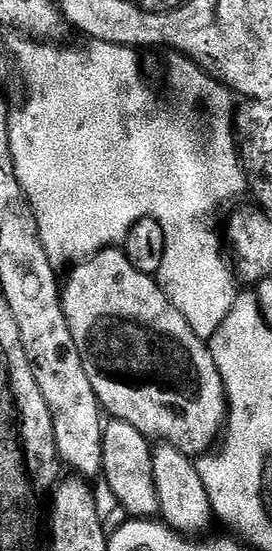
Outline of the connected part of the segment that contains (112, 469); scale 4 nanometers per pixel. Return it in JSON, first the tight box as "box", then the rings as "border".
{"box":[102,418,161,520],"border":[[[111,418],[102,433],[102,475],[114,499],[135,519],[153,520],[161,512],[160,497],[154,480],[154,453],[151,440],[136,425]]]}

